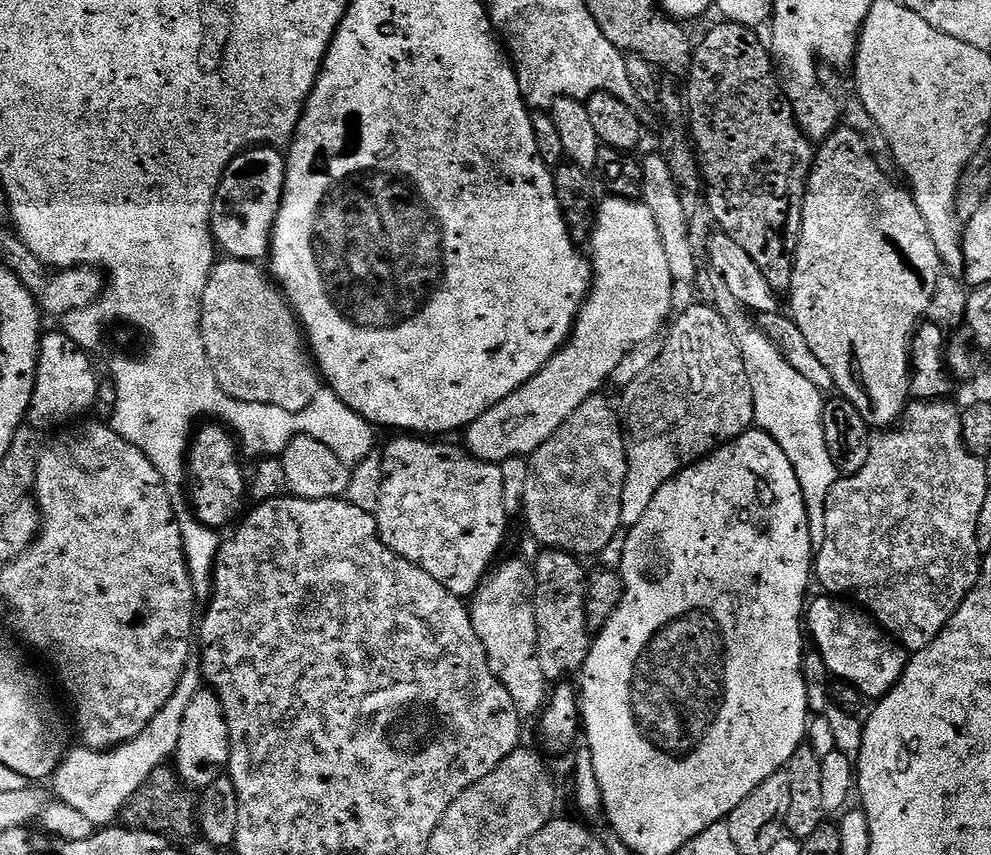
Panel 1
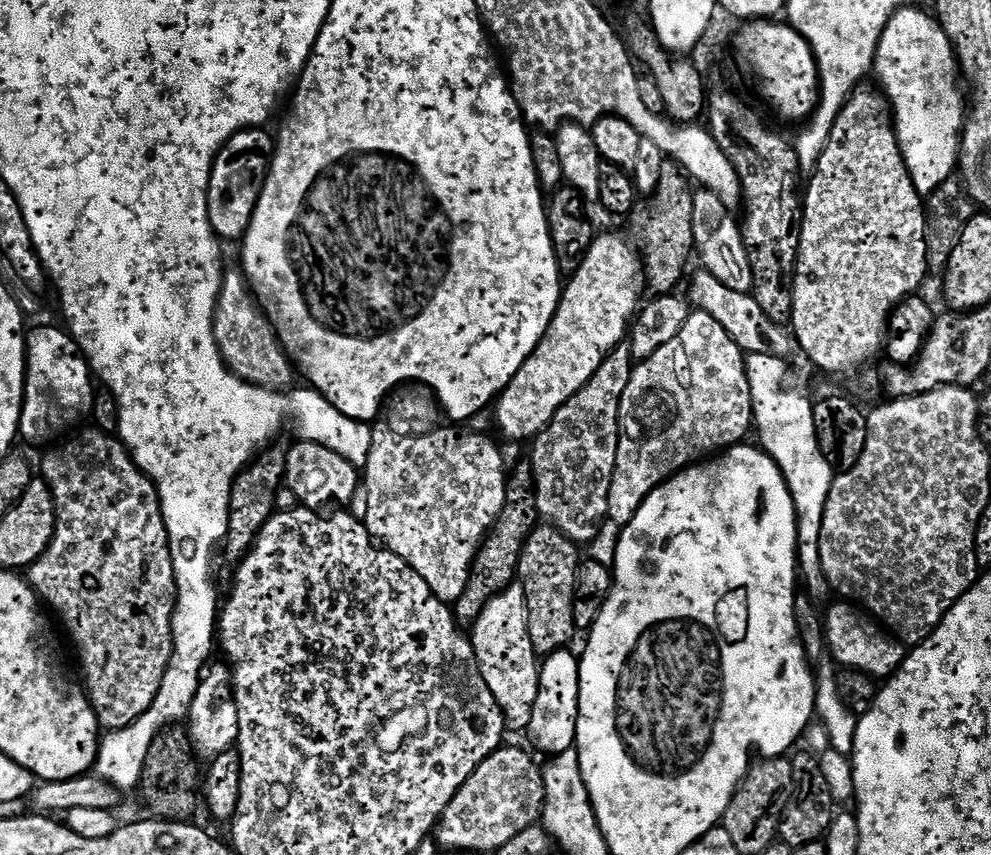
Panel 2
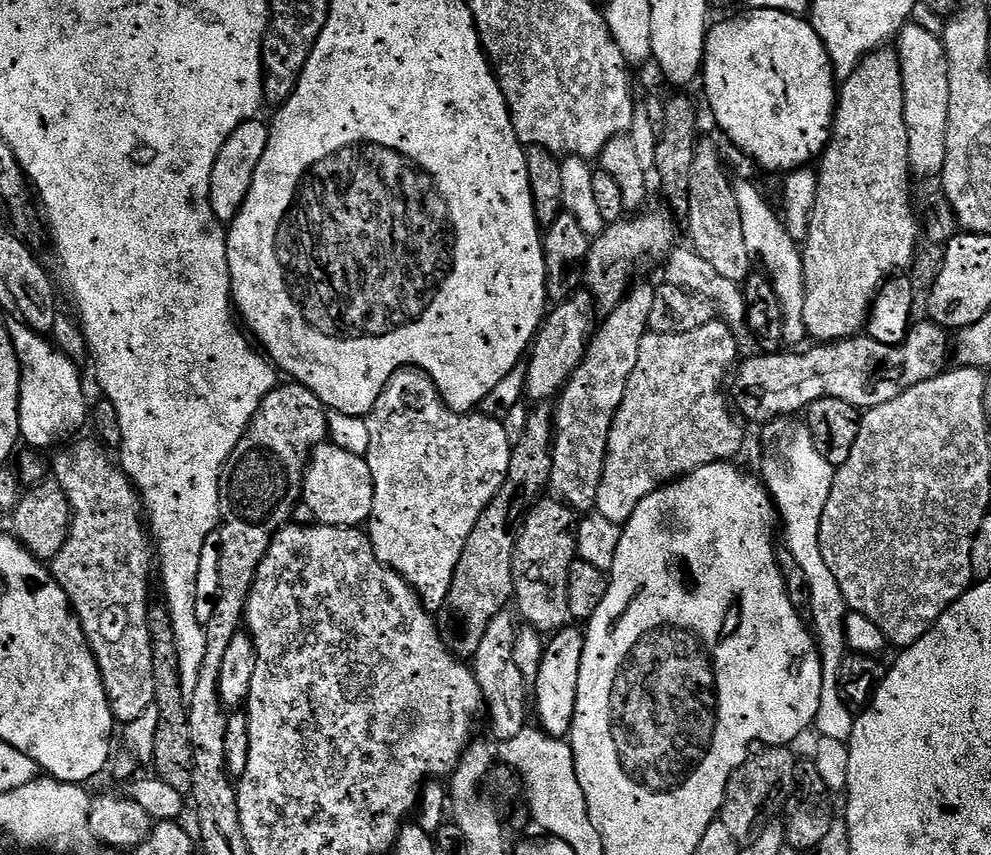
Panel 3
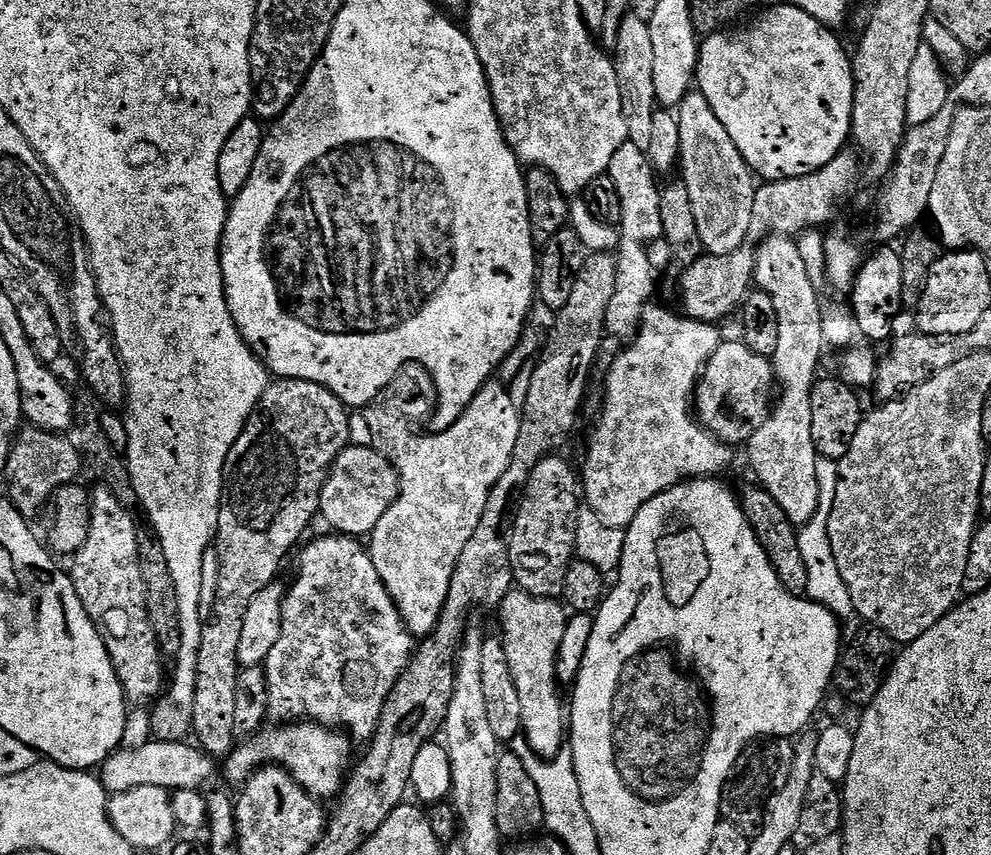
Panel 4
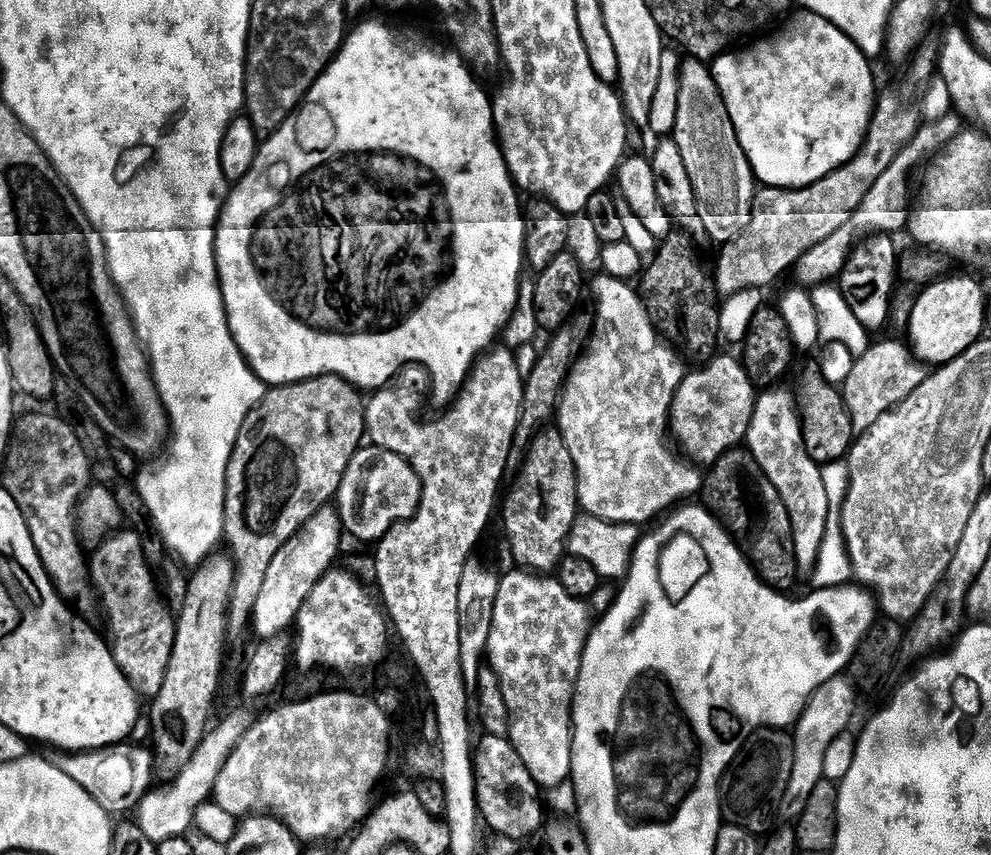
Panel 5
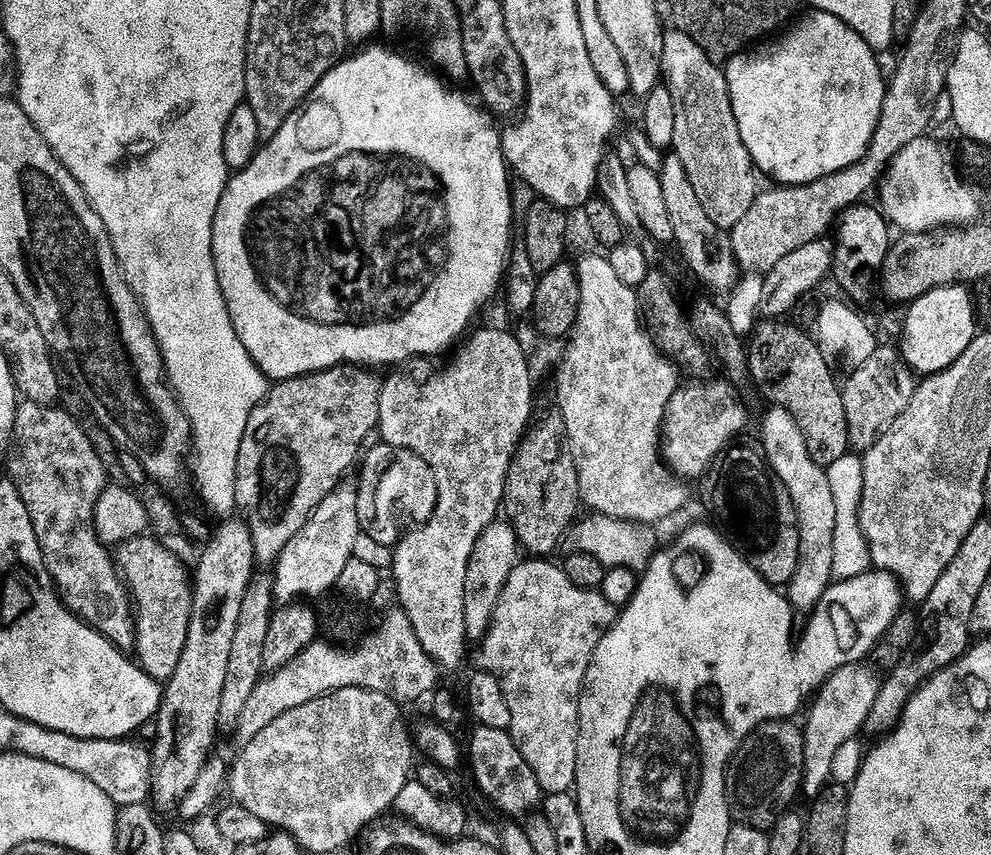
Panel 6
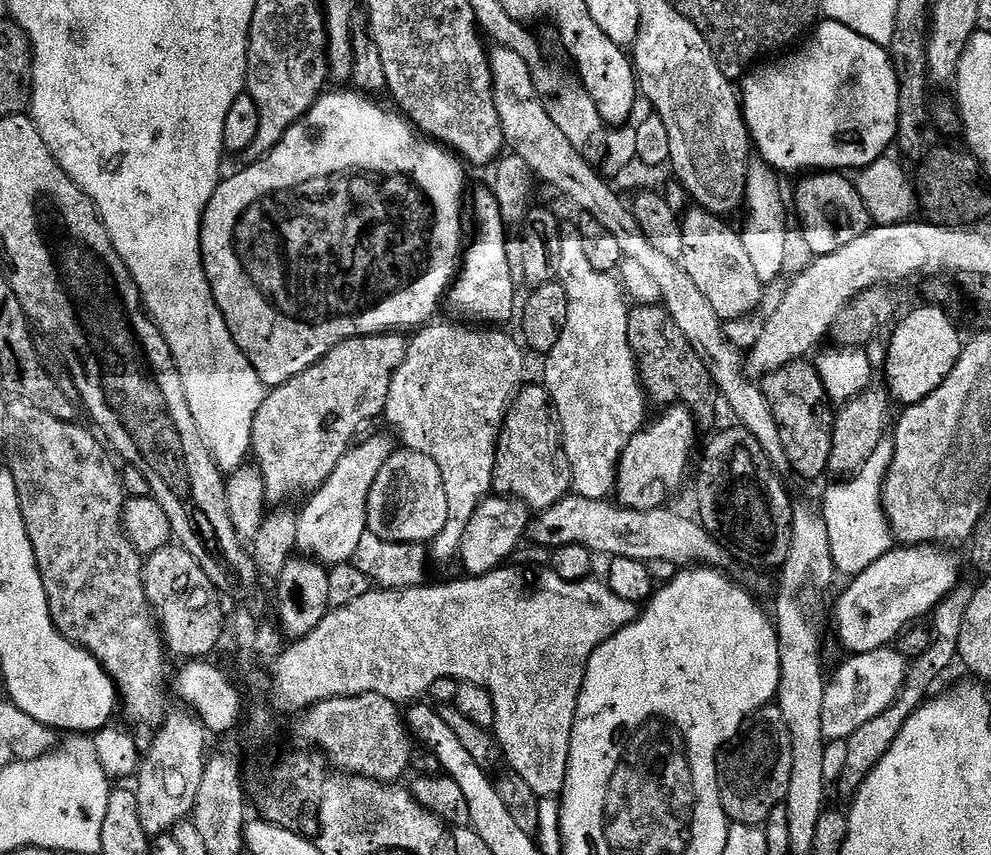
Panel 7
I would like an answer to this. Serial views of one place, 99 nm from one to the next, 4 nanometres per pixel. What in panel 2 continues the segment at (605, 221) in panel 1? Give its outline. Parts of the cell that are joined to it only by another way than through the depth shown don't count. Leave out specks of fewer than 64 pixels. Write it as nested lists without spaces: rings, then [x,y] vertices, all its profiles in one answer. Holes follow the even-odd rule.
[[[616,232],[597,235],[592,241],[590,250],[584,255],[575,272],[567,277],[563,285],[558,310],[534,354],[522,364],[522,370],[514,374],[514,378],[506,385],[495,401],[496,424],[500,432],[508,440],[525,440],[531,442],[550,426],[550,422],[590,378],[594,378],[594,370],[602,366],[602,362],[619,344],[625,343],[630,329],[642,307],[640,300],[640,280],[644,276],[642,256],[634,247],[627,235],[619,236]]]

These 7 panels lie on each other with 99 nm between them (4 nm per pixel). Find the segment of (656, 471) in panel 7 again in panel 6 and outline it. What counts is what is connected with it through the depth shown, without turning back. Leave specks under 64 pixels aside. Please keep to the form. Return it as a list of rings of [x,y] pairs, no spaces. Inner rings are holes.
[[[727,379],[709,384],[677,387],[664,411],[662,460],[681,481],[696,480],[733,443],[732,440],[748,424],[748,412],[740,396]]]

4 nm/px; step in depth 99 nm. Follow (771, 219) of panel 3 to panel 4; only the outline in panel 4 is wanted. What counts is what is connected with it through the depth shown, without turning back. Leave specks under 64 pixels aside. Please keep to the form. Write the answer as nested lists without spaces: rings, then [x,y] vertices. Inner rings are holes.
[[[769,235],[756,248],[756,274],[754,284],[759,291],[770,294],[770,299],[774,302],[774,310],[778,314],[778,350],[774,350],[771,356],[772,371],[776,374],[776,384],[784,389],[779,389],[778,399],[774,407],[768,413],[768,421],[758,429],[758,434],[750,438],[746,445],[748,451],[748,464],[752,467],[752,472],[757,476],[759,487],[764,488],[786,510],[786,518],[797,526],[803,526],[814,518],[816,508],[820,504],[820,483],[816,477],[816,453],[814,437],[811,434],[811,394],[812,388],[818,381],[816,371],[820,368],[820,359],[824,356],[826,343],[823,338],[823,314],[821,293],[816,291],[810,284],[809,275],[806,274],[805,263],[798,254],[798,246],[795,239]]]

